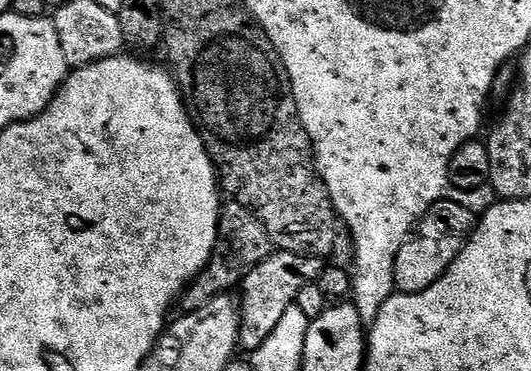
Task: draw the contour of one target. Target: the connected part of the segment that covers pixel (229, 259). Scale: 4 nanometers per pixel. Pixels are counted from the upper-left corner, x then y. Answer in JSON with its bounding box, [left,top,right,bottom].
[179,201,274,313]

